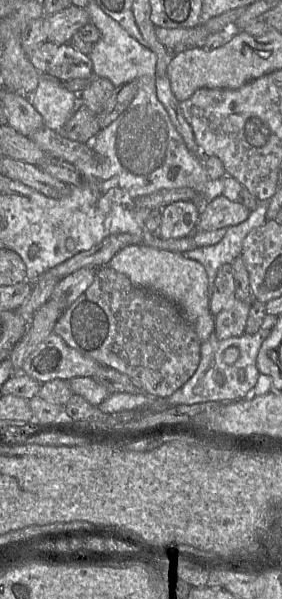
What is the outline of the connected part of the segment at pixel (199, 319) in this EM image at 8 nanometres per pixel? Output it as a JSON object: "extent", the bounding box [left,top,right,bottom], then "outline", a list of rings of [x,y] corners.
{"extent":[109,243,214,340],"outline":[[[142,243],[131,244],[117,252],[109,261],[115,271],[126,275],[143,289],[157,293],[172,301],[193,326],[199,340],[208,340],[214,331],[214,316],[209,308],[209,283],[204,266],[182,253],[157,249]]]}

